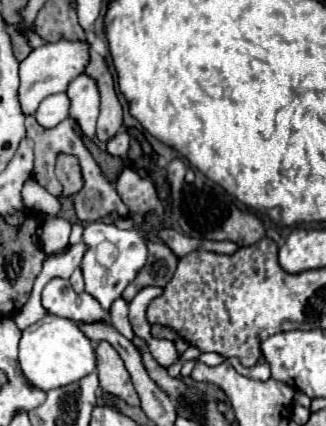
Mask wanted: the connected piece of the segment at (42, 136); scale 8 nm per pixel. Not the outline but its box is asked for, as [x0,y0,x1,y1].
[26,117,80,197]

